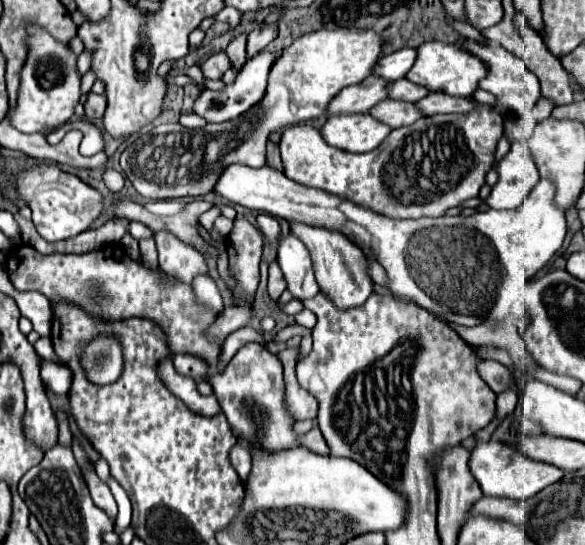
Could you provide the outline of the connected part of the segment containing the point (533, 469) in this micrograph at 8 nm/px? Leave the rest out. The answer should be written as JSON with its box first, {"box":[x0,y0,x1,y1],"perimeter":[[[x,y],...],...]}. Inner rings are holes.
{"box":[469,441,563,499],"perimeter":[[[487,441],[487,443],[477,443],[477,447],[471,453],[469,459],[469,469],[473,477],[479,481],[483,495],[489,497],[507,497],[507,499],[527,499],[551,485],[553,481],[559,481],[563,477],[563,471],[543,463],[525,457],[523,453],[516,452],[515,446],[497,441]],[[515,453],[515,455],[513,455]]]}

